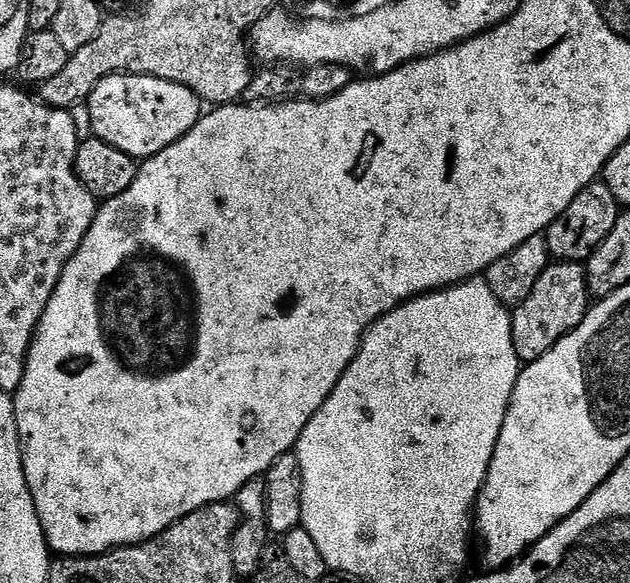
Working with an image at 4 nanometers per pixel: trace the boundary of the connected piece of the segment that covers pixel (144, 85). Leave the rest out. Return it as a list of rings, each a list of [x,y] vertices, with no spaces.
[[[116,73],[105,77],[88,99],[92,136],[119,147],[127,155],[148,159],[185,137],[203,116],[203,102],[187,87],[167,79],[144,77],[134,73]]]

